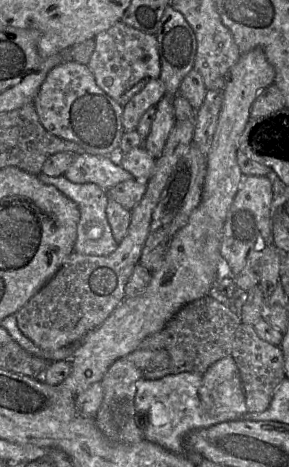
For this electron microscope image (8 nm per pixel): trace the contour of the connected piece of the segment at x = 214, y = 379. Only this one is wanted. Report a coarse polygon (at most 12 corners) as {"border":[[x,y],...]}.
{"border":[[231,356],[203,373],[198,394],[210,415],[248,412]]}

